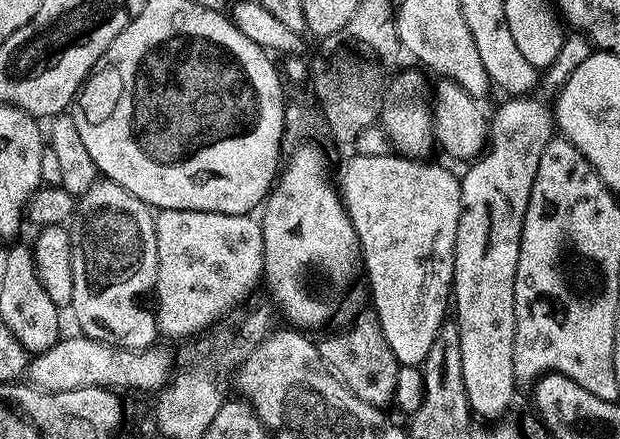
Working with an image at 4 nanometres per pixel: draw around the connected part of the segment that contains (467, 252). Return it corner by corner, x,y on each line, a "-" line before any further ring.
526,94
524,96
514,96
506,99
506,104
501,104
497,108
497,113
492,113
489,120
489,138
487,147
476,160
468,165
465,176
460,177
461,181
461,213
459,214
459,230
455,238
455,250
453,251
453,286
451,289
451,308
457,317
455,323
459,330
459,354
463,354
463,386
467,394
469,411
474,417
482,416
485,422
493,422
509,408
509,403
513,400
513,391
519,388
515,378
515,274
517,273
517,263
519,262
519,250
521,249
521,235
523,234
523,222
527,214
527,206
531,198
531,190
535,182
535,174
539,170
539,158
543,158
543,150
548,146
550,140
555,136
555,121
550,101
545,101
538,94

